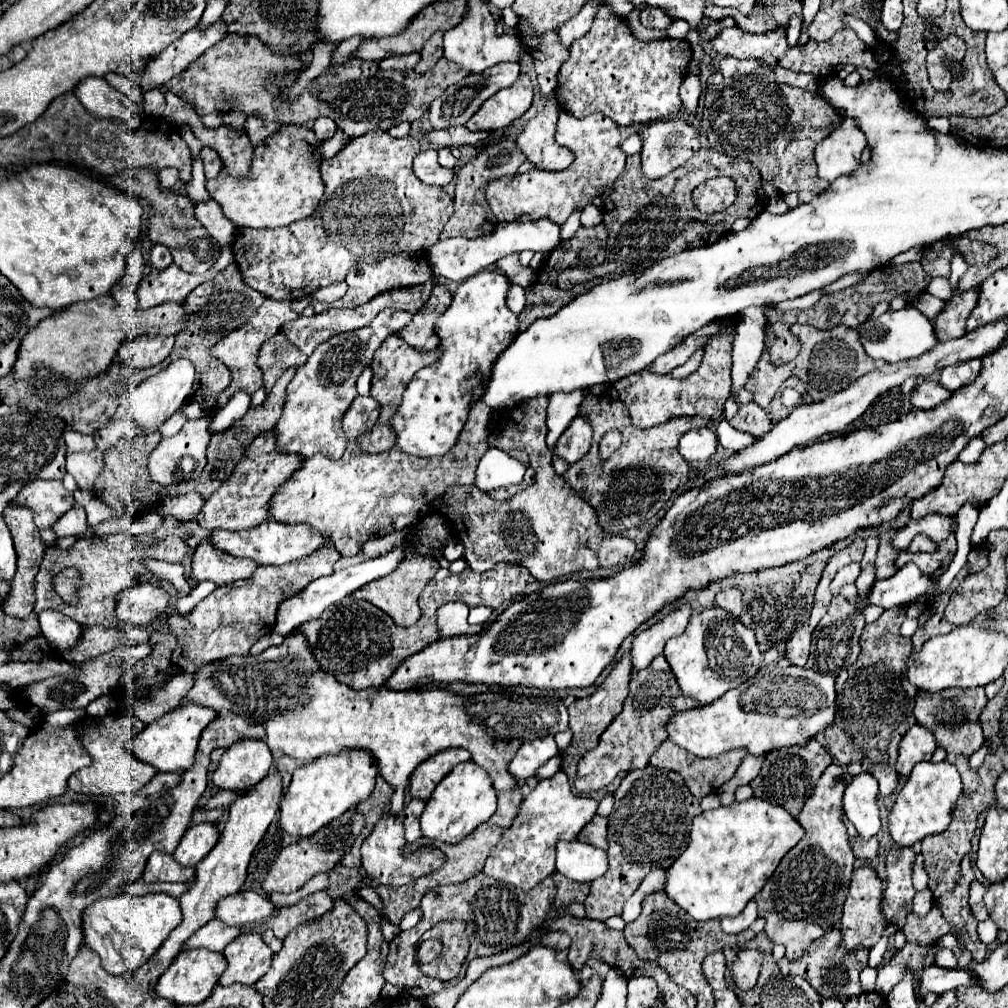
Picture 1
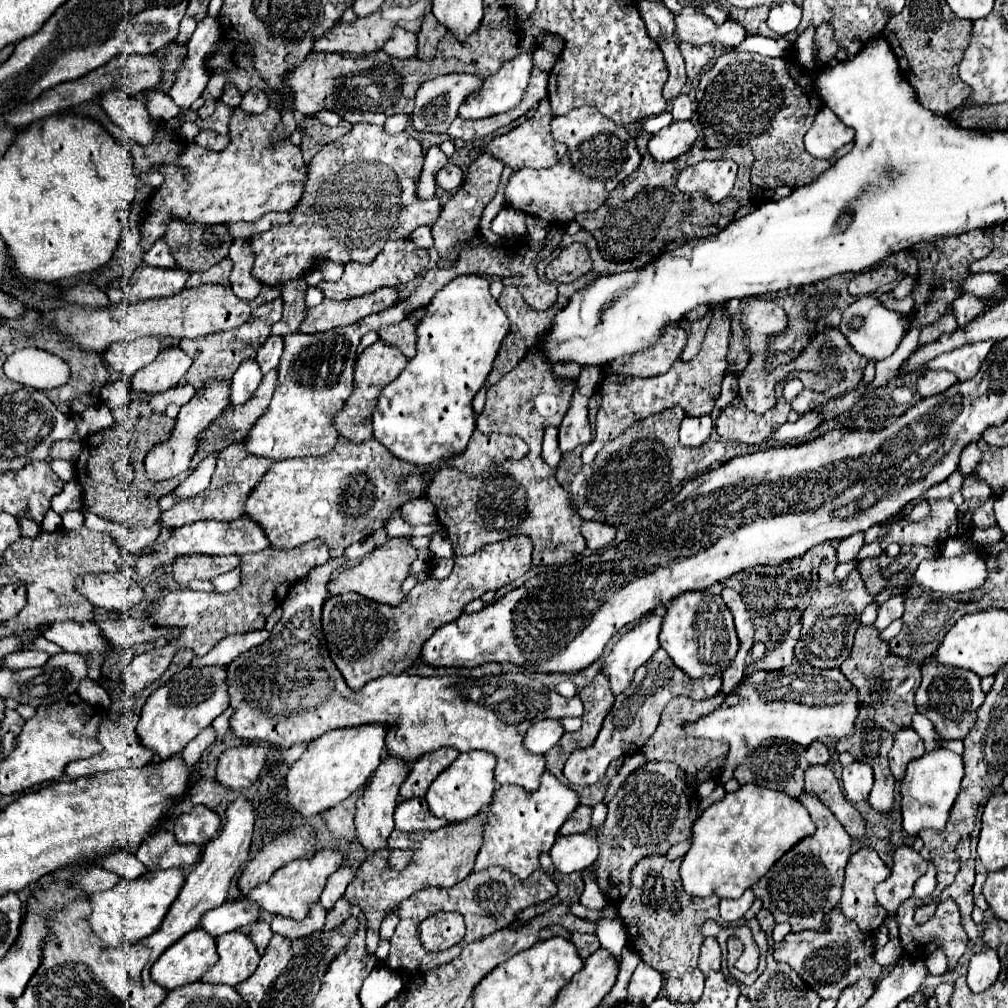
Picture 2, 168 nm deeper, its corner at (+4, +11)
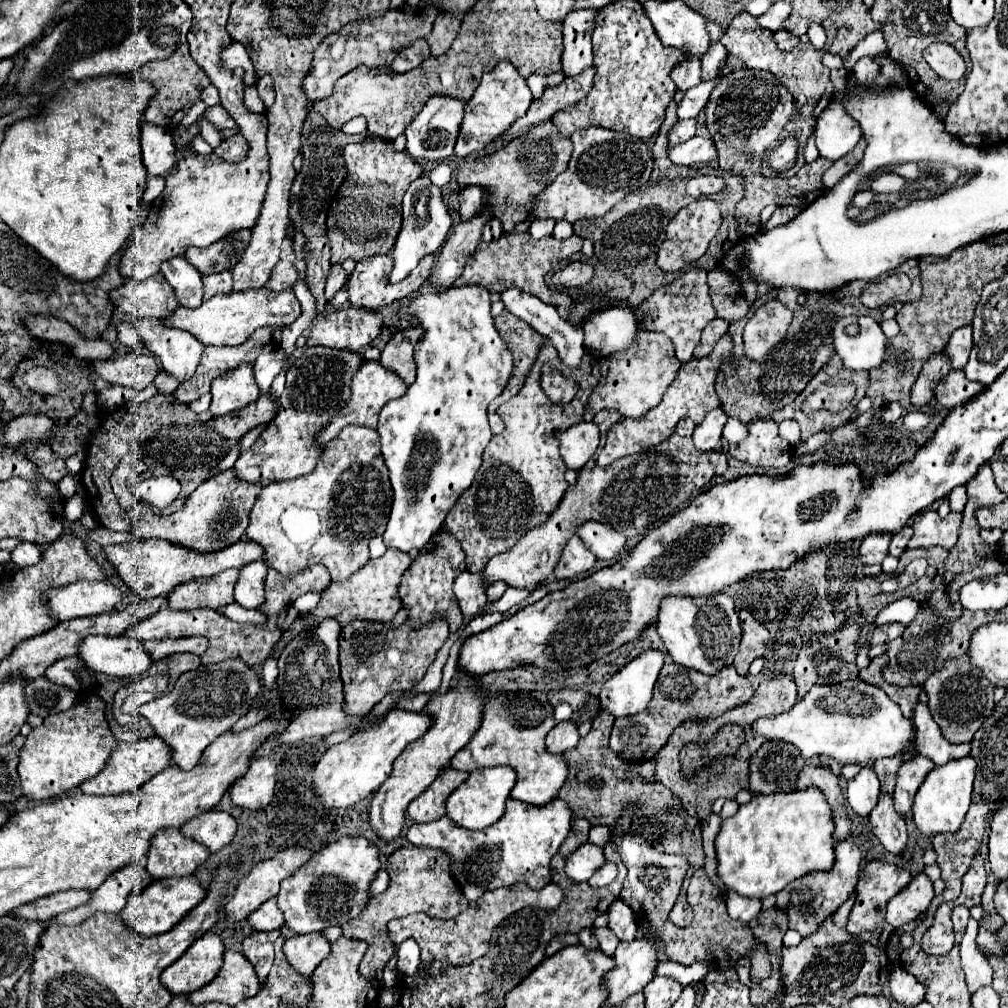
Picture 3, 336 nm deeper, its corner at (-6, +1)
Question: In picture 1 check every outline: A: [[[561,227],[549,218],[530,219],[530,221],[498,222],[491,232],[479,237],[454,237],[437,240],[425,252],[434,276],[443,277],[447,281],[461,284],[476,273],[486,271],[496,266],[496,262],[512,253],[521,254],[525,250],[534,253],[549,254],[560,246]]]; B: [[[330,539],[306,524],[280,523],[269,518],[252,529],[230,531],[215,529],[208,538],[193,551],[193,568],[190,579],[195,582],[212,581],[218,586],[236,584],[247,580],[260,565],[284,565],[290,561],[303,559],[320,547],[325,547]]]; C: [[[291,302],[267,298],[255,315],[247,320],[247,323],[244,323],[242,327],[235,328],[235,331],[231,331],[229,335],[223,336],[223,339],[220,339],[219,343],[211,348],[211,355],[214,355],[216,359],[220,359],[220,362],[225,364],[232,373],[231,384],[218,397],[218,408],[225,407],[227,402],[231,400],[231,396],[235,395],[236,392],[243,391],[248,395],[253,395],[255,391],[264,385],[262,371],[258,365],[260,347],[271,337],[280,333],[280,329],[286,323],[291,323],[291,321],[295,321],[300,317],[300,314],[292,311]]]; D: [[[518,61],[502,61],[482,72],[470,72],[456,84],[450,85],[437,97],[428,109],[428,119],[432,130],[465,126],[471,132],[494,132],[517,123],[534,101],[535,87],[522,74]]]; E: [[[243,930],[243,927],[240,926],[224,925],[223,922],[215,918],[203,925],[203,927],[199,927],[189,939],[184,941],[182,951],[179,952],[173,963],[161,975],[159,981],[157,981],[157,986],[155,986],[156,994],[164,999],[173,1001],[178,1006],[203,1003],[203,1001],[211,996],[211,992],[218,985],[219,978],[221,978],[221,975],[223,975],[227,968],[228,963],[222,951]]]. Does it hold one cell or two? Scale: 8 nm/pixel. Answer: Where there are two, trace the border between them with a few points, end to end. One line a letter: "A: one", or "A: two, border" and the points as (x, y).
A: one
B: two, border (208, 538), (218, 549), (225, 550), (235, 557), (252, 558), (259, 565)
C: one
D: two, border (521, 73), (514, 82), (490, 96), (463, 125)
E: two, border (182, 950), (208, 948), (221, 952)

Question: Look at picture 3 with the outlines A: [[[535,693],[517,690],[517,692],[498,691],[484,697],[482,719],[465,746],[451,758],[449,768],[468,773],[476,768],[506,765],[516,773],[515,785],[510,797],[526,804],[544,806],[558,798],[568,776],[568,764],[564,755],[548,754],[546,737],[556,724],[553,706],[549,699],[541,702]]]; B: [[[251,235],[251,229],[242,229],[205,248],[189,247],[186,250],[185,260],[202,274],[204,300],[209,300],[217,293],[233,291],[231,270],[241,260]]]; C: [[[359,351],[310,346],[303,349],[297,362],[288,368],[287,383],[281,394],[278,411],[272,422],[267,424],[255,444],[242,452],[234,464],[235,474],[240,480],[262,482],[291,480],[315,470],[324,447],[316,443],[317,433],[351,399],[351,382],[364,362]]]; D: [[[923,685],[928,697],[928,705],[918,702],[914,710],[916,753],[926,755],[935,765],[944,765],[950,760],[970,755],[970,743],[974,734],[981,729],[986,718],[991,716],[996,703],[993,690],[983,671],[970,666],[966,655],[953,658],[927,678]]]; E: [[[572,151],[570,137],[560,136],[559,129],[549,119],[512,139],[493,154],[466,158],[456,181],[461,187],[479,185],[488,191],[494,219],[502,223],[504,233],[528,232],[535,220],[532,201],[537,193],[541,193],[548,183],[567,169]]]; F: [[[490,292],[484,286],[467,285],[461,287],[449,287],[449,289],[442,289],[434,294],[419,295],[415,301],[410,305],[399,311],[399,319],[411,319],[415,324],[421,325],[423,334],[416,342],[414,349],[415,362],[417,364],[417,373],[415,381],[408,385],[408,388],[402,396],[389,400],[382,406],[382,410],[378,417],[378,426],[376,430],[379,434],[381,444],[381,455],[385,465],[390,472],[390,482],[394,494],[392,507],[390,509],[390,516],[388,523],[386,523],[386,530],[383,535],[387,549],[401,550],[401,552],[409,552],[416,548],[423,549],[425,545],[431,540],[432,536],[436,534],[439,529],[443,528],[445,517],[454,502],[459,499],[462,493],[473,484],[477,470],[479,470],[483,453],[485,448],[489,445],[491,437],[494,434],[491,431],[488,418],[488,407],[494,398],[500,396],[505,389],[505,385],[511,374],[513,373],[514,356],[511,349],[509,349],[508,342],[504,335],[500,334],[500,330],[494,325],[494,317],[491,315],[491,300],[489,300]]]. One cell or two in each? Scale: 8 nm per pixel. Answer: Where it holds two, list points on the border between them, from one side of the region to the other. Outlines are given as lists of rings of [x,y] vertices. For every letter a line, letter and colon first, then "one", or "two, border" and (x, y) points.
A: one
B: two, border (230, 271), (225, 269), (217, 273), (202, 275)
C: one
D: two, border (928, 705), (932, 719), (950, 741), (953, 743), (969, 743)
E: one
F: one

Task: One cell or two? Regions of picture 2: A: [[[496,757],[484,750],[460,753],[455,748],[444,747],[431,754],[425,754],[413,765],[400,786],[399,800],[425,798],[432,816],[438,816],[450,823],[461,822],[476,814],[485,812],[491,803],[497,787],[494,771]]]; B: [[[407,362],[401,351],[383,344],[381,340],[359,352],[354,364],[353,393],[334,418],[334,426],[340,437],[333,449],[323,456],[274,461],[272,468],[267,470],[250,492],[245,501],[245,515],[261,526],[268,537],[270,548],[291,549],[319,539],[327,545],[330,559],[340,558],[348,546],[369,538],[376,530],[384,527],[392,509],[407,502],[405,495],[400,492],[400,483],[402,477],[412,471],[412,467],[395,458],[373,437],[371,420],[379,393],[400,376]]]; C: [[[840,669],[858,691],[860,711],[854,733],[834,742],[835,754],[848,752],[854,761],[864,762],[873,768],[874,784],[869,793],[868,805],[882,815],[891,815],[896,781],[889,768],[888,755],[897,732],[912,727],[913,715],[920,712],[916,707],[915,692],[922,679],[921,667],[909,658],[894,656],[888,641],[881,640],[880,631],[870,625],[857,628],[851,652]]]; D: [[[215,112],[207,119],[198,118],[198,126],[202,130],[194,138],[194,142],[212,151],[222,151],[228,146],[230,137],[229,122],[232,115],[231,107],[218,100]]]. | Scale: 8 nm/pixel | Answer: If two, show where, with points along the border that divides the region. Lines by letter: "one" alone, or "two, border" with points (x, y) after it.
A: two, border (460, 753), (430, 784), (424, 797)
B: two, border (340, 436), (342, 435), (351, 441), (362, 441), (372, 437)
C: one
D: two, border (202, 129), (213, 129), (227, 135)

